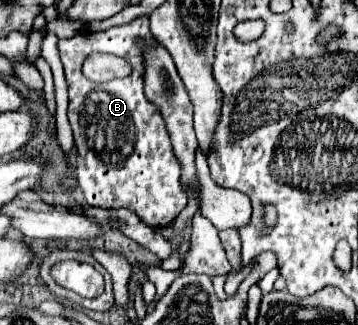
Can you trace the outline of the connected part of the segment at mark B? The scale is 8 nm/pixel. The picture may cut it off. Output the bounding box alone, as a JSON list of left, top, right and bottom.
[59,16,187,228]

